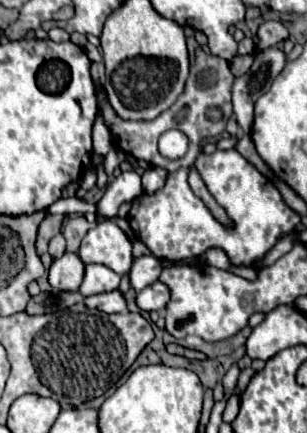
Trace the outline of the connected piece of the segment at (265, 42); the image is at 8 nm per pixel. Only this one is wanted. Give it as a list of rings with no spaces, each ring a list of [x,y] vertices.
[[[265,21],[259,31],[259,49],[265,49],[269,45],[279,45],[281,41],[285,41],[289,37],[287,27],[281,21]]]

